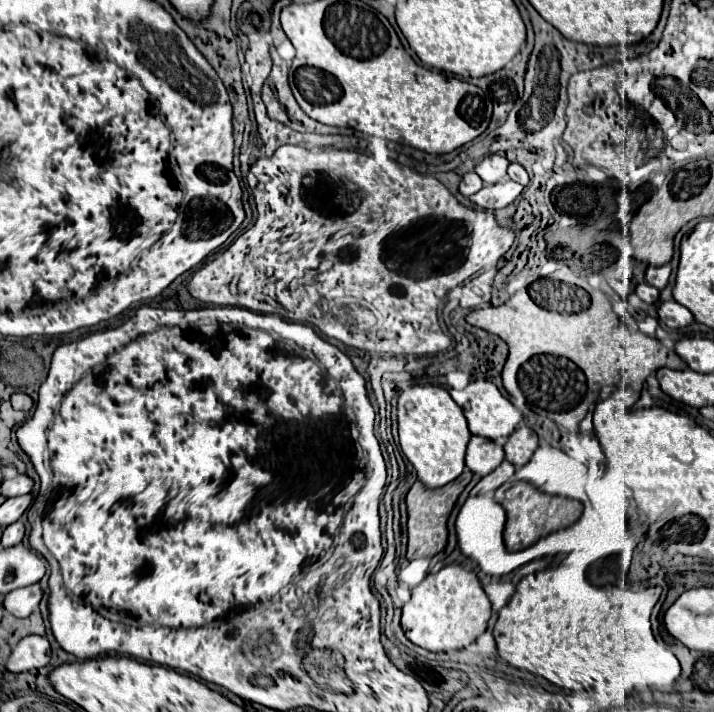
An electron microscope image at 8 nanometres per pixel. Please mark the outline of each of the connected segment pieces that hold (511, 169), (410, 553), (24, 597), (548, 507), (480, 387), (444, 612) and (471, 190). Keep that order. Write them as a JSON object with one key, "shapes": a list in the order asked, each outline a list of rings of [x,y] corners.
{"shapes":[[[[510,164],[510,166],[508,166],[508,176],[510,176],[512,180],[520,182],[522,186],[528,184],[528,172],[526,172],[520,164]]],[[[466,468],[454,482],[450,482],[442,488],[436,488],[436,490],[428,490],[420,482],[414,482],[410,486],[410,490],[406,494],[406,510],[408,510],[408,550],[406,550],[406,558],[408,560],[432,558],[434,554],[444,550],[446,538],[448,538],[448,530],[446,530],[448,514],[454,508],[456,498],[460,496],[460,492],[466,488],[466,484],[470,480],[472,480],[472,472]]],[[[32,584],[28,588],[18,588],[16,592],[10,592],[8,596],[4,596],[4,608],[10,614],[14,614],[16,618],[26,618],[38,608],[42,596],[44,596],[44,592],[42,592],[40,584]]],[[[508,480],[504,482],[496,492],[494,500],[506,510],[506,528],[504,528],[504,542],[508,550],[524,550],[532,546],[542,536],[548,536],[556,530],[562,530],[570,524],[574,524],[582,514],[582,504],[570,498],[562,496],[550,496],[540,490],[536,490],[528,482],[520,480]]],[[[474,380],[470,382],[464,390],[450,390],[450,396],[454,398],[454,402],[464,410],[464,416],[468,420],[468,428],[472,434],[476,436],[484,436],[484,438],[490,438],[490,440],[506,440],[514,430],[516,426],[522,422],[522,414],[520,410],[510,402],[506,400],[500,390],[488,382],[488,380]]],[[[448,564],[440,572],[428,574],[402,608],[402,630],[410,642],[430,652],[450,652],[470,646],[486,632],[492,604],[474,572],[458,564]]],[[[468,172],[468,174],[464,174],[462,176],[462,182],[460,182],[460,192],[464,194],[464,196],[472,196],[472,194],[476,194],[476,190],[480,190],[482,188],[482,180],[480,180],[480,176],[476,174],[476,172]]]]}

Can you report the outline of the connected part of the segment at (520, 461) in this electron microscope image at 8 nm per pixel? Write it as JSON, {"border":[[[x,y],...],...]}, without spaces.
{"border":[[[520,426],[508,438],[508,442],[504,444],[506,460],[512,462],[516,468],[520,468],[520,466],[524,466],[532,458],[532,454],[534,454],[536,448],[538,448],[538,436],[536,436],[536,432],[532,428],[528,428],[528,426]]]}

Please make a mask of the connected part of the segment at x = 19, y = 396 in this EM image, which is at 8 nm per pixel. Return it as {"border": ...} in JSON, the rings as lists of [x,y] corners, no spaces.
{"border":[[[16,392],[16,394],[12,394],[12,406],[14,406],[16,410],[30,412],[30,410],[32,410],[32,406],[34,406],[34,400],[32,400],[28,394]]]}

